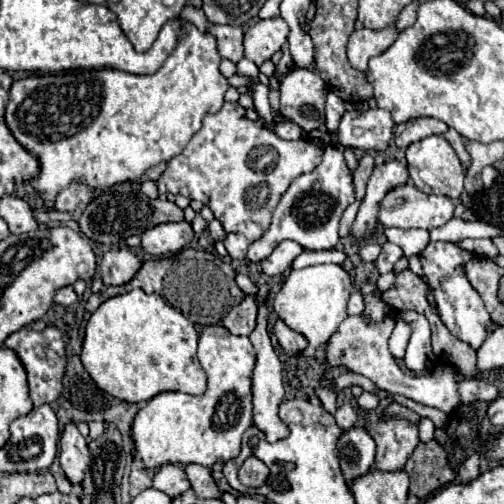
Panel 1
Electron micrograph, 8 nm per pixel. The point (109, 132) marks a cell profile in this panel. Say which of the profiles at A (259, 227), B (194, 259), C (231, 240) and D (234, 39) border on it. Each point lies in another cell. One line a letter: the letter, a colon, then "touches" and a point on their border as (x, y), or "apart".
A: touches (197, 132)
B: apart
C: apart
D: touches (216, 43)

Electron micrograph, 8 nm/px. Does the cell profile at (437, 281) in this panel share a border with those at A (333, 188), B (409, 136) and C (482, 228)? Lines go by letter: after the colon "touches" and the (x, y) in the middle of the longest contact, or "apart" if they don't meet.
A: apart
B: apart
C: touches (445, 241)

